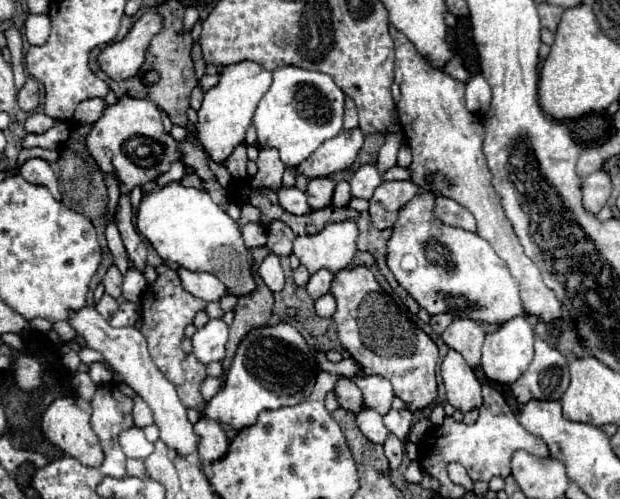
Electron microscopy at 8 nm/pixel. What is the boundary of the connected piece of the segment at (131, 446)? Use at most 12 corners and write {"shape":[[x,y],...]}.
{"shape":[[142,428],[120,434],[122,450],[128,458],[144,460],[152,454]]}

